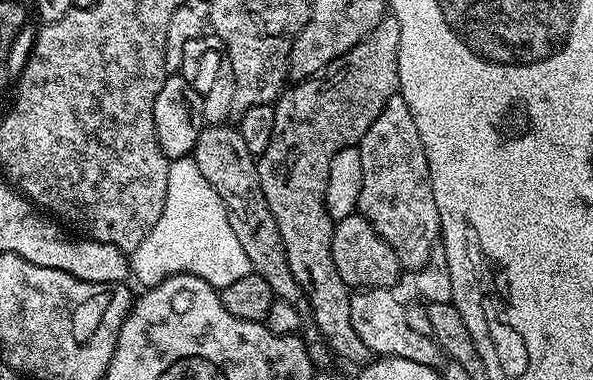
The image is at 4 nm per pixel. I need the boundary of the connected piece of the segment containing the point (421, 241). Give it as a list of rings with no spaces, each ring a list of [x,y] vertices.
[[[401,93],[383,104],[383,112],[375,116],[375,124],[367,128],[359,149],[363,160],[363,188],[359,192],[357,210],[391,246],[406,271],[415,272],[427,264],[431,248],[441,237],[439,208],[435,208],[435,192],[431,192],[431,176],[419,128],[411,120],[411,108]]]

